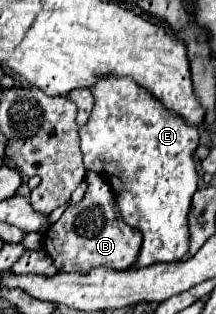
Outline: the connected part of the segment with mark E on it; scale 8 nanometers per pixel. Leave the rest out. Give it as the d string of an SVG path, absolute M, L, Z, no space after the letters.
M129 77L97 79L91 91L93 111L89 121L79 127L83 163L87 171L95 171L107 177L125 223L143 233L141 251L131 268L145 267L159 261L179 261L189 247L187 211L191 197L197 191L197 171L193 153L199 145L199 131L195 127L189 127L189 123L185 123L185 119L181 119L179 115L173 115L173 111L165 109L161 101L153 99L149 91L137 87L137 83L133 83L133 79Z

